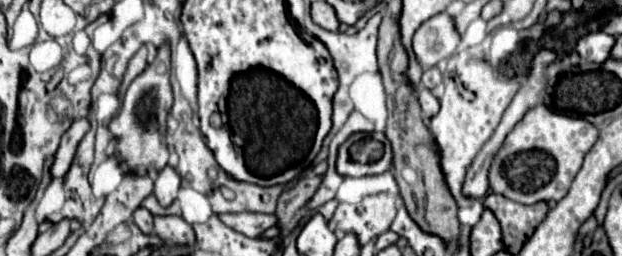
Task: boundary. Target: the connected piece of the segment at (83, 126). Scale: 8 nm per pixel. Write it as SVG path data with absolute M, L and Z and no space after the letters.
M81 117L77 121L73 121L73 125L65 131L61 145L57 149L57 155L55 155L55 163L51 167L53 177L63 177L69 171L75 151L77 151L77 145L85 137L87 131L89 131L89 117Z

